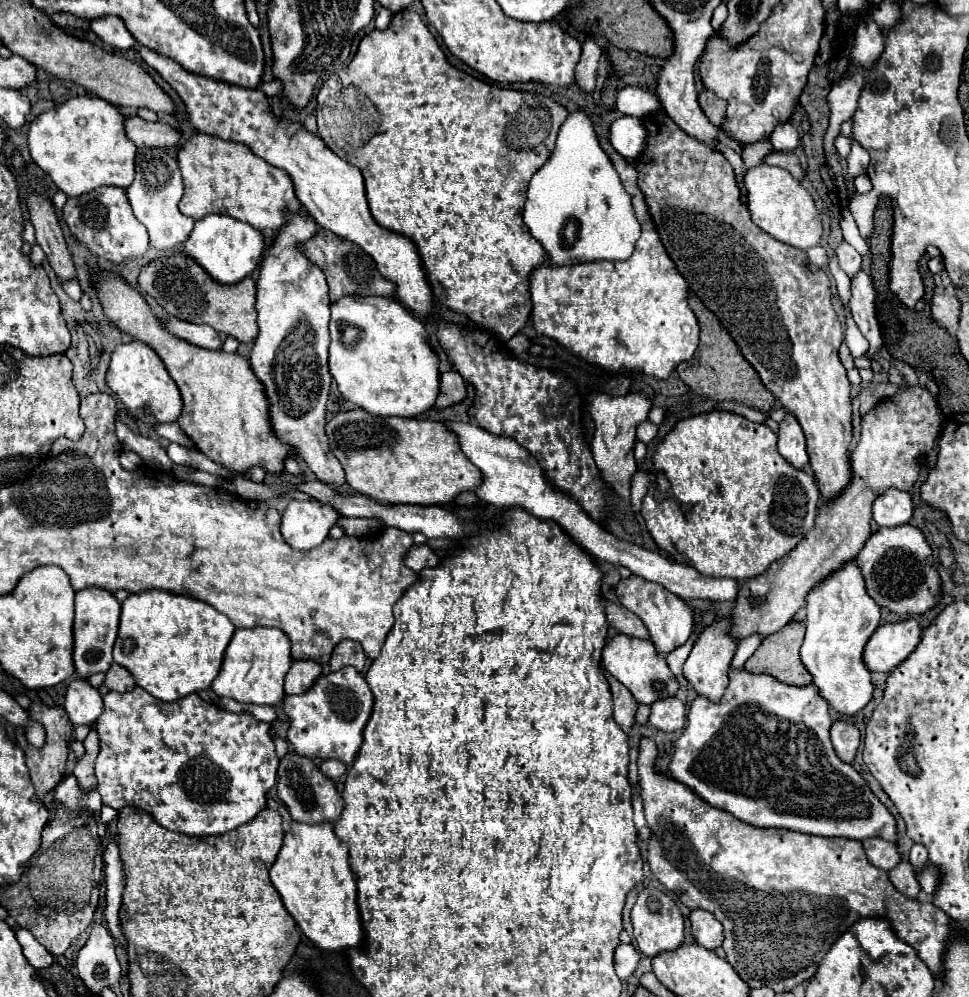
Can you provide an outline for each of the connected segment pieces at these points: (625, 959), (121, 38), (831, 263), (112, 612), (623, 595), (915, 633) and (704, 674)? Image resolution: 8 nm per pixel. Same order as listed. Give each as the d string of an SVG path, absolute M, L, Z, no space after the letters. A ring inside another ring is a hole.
M619 944L616 948L616 974L620 980L626 980L636 964L640 962L640 954L636 952L636 948L632 944Z
M102 16L92 20L92 30L98 34L98 38L116 48L116 50L128 50L136 44L134 36L128 32L124 22L118 16Z
M832 256L832 258L828 260L828 268L830 268L830 274L832 274L834 280L836 280L838 294L842 296L844 304L848 306L848 274L838 266L838 258L836 258L836 256Z
M84 588L76 592L76 618L74 618L74 664L76 676L88 678L96 672L106 672L112 666L112 646L118 634L120 602L104 588Z
M630 574L628 578L622 578L616 586L616 596L620 600L620 604L628 610L632 610L648 628L650 640L656 646L656 652L660 656L670 654L674 648L682 646L692 632L692 610L688 608L688 604L684 600L680 600L676 594L664 590L664 586L660 584L652 584L636 574Z
M914 618L876 628L864 648L864 664L874 672L892 672L920 642L922 628Z
M728 616L716 618L702 630L684 664L684 678L694 686L694 690L700 696L708 696L710 700L720 700L728 686L728 668L738 646L738 642L730 636L730 628L731 622Z

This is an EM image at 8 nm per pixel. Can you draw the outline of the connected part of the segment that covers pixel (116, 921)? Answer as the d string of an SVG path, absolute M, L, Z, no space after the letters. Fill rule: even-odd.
M108 840L104 862L106 862L106 908L104 908L104 916L108 920L108 928L110 928L112 936L116 938L116 942L120 946L126 946L128 942L122 934L122 926L120 926L120 918L118 918L118 910L122 904L120 900L122 900L122 888L124 888L124 872L122 872L122 862L120 862L116 840Z

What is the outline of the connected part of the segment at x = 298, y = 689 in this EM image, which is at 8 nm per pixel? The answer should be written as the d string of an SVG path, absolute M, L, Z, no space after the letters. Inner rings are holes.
M296 660L286 674L286 694L304 694L322 674L322 666L312 660Z

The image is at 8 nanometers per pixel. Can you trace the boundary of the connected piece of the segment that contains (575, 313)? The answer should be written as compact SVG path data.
M608 140L602 142L602 148L610 154L620 182L632 196L642 236L636 242L634 254L624 262L596 260L574 266L546 262L536 266L530 272L530 318L536 332L556 340L584 362L612 374L606 382L593 379L592 390L624 396L632 390L632 373L642 372L666 380L674 366L690 360L698 346L700 328L694 312L688 308L688 284L660 244L660 236L648 216L644 194L636 186L638 172L610 146Z

